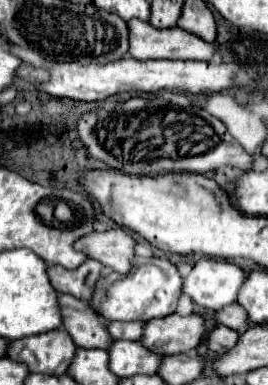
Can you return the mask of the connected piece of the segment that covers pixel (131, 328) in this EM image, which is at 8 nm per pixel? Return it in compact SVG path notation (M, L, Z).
M111 321L109 333L113 339L131 339L139 341L143 337L145 323L143 321Z

